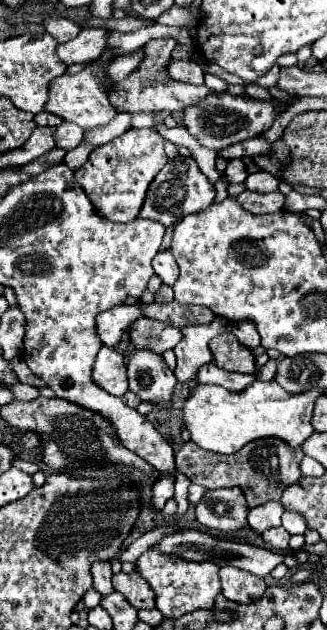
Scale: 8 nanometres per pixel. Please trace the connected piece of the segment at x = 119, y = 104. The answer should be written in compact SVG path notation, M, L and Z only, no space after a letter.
M161 37L161 41L149 41L143 49L145 49L145 61L143 65L131 73L129 77L125 77L123 81L119 81L115 87L109 89L109 101L115 107L115 111L119 113L153 113L153 111L183 111L187 107L199 105L203 99L207 99L213 89L201 85L185 85L185 83L175 83L167 71L165 71L165 61L171 59L171 51L177 45L177 39L173 37Z

